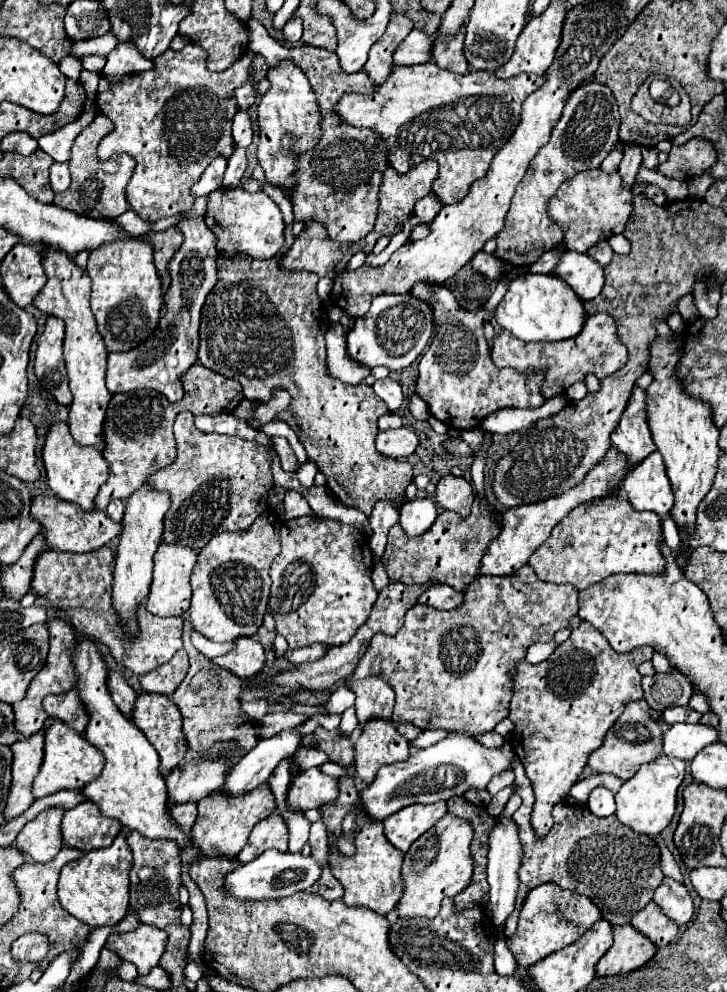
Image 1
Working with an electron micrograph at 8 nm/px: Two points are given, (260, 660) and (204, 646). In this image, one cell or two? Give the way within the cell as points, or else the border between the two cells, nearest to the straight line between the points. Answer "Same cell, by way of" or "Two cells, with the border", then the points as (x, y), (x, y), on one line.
Two cells, with the border (213, 659), (226, 655), (228, 654), (228, 652), (231, 652), (236, 647), (237, 639)

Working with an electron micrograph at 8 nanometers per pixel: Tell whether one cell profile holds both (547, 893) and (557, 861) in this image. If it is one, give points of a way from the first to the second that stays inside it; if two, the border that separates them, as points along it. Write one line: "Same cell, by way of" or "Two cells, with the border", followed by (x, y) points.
Two cells, with the border (513, 936), (518, 927), (519, 915), (526, 896), (534, 888), (542, 884), (554, 883), (566, 890), (583, 894), (595, 905), (598, 905), (600, 909)

